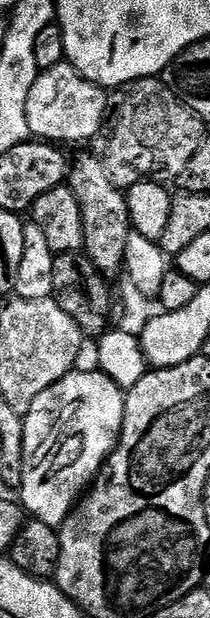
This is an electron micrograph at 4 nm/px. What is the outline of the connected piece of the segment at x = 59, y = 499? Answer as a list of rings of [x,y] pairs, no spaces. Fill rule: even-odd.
[[[73,371],[58,383],[46,387],[22,417],[24,474],[20,476],[18,501],[29,518],[57,527],[72,514],[82,494],[95,482],[110,454],[116,450],[124,422],[125,390],[101,371]]]

